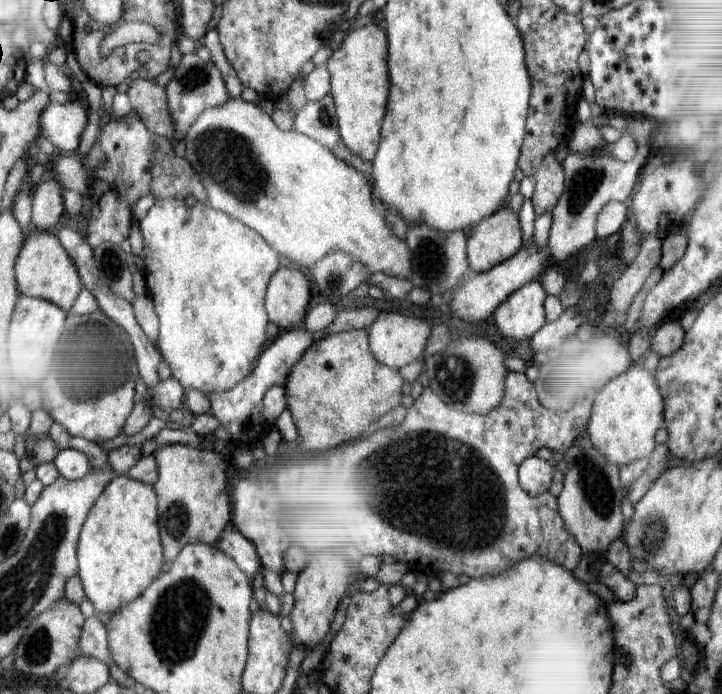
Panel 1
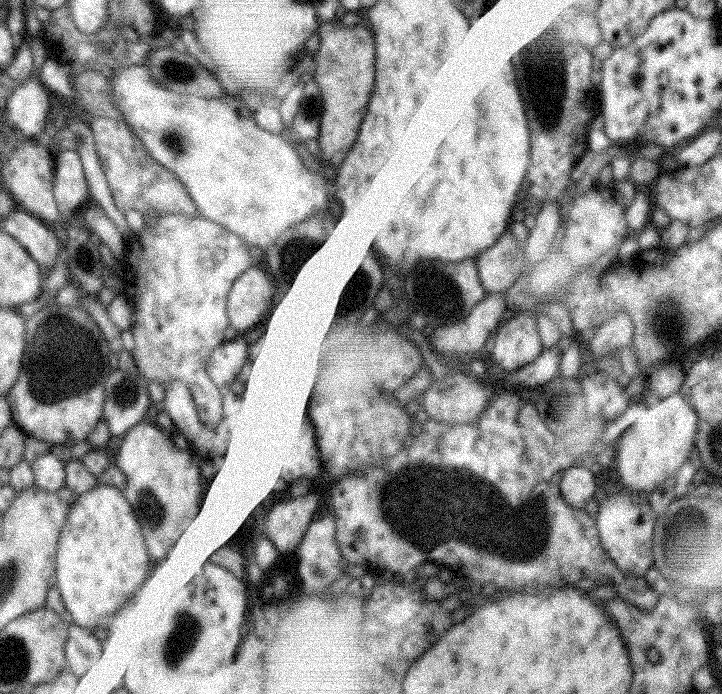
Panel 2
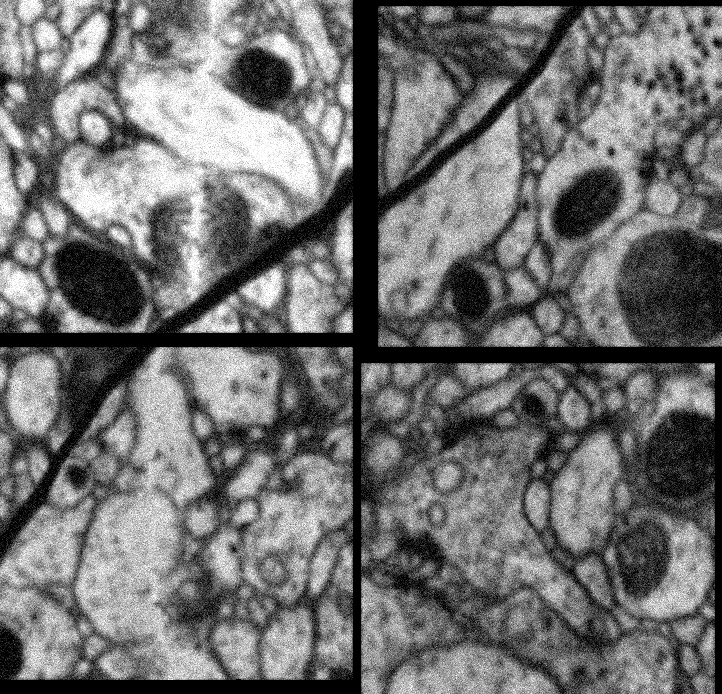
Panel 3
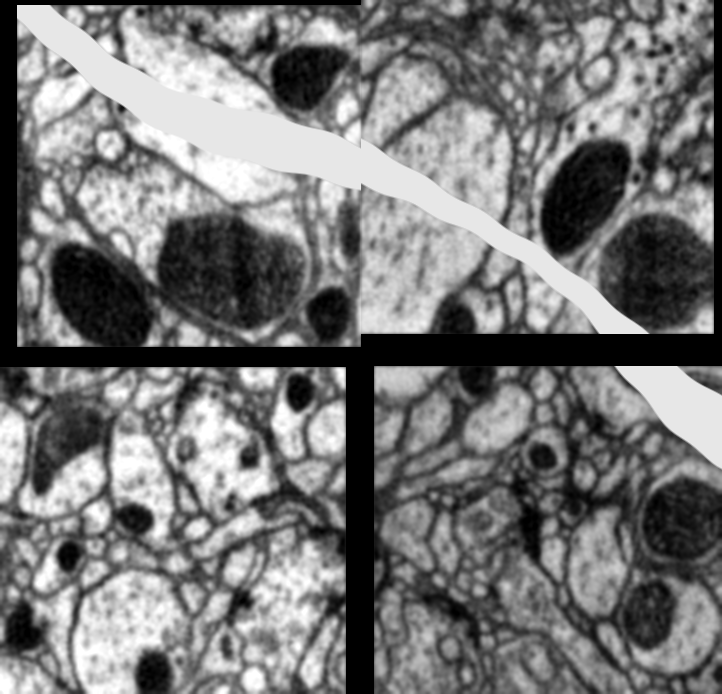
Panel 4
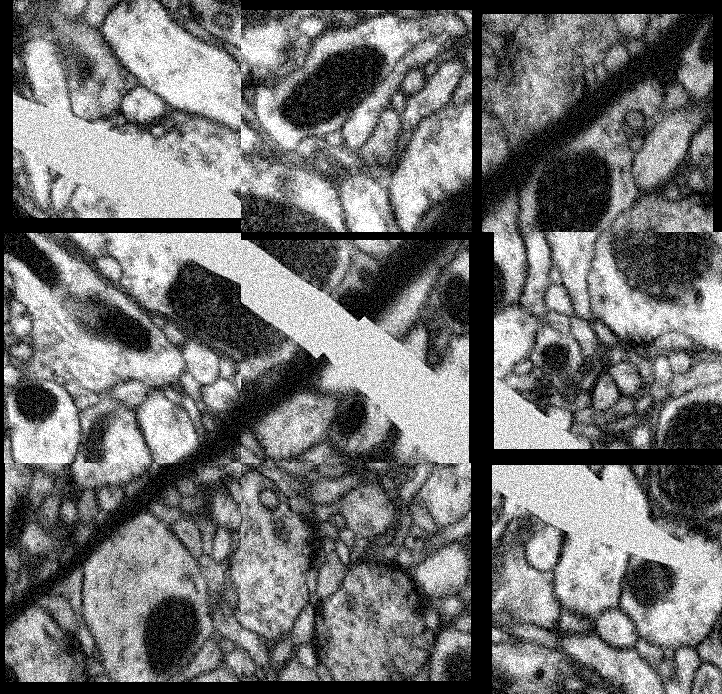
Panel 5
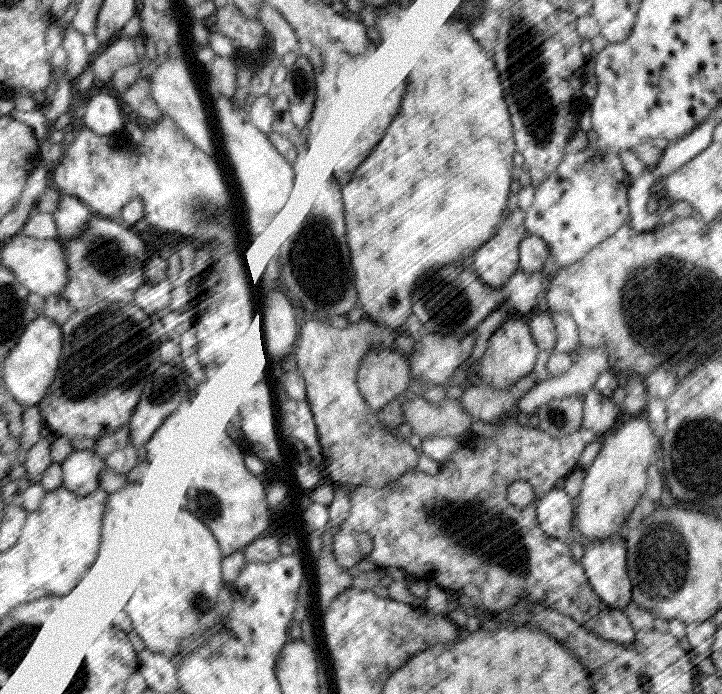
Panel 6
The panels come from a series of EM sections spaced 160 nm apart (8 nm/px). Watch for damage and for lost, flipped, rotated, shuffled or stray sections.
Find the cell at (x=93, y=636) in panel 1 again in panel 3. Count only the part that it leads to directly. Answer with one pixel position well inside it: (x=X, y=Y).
(x=119, y=667)

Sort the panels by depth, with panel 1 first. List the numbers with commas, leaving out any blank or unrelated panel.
1, 2, 6, 3, 4, 5

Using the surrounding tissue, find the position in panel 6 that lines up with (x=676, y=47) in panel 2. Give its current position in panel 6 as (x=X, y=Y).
(x=666, y=30)

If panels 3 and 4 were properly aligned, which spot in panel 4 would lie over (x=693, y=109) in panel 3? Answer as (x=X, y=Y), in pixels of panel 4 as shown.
(x=692, y=79)

